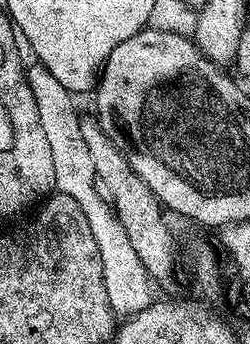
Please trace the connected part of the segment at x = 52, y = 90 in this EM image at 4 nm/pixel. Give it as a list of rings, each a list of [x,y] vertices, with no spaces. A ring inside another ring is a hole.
[[[43,65],[29,66],[25,75],[26,81],[32,87],[32,99],[36,99],[40,127],[44,127],[44,136],[48,138],[48,151],[52,151],[52,171],[56,171],[54,189],[64,195],[72,195],[72,199],[80,203],[80,211],[84,211],[88,218],[88,227],[92,227],[92,235],[96,238],[96,247],[100,251],[100,263],[104,267],[104,291],[108,291],[108,303],[119,318],[133,317],[150,305],[152,279],[144,263],[140,263],[140,255],[136,255],[132,248],[128,234],[124,232],[124,227],[119,223],[109,200],[103,196],[96,184],[92,154],[88,151],[88,143],[84,143],[83,118],[78,117],[78,109],[74,106],[75,94],[68,92],[52,76],[52,71],[48,71],[48,67]]]

